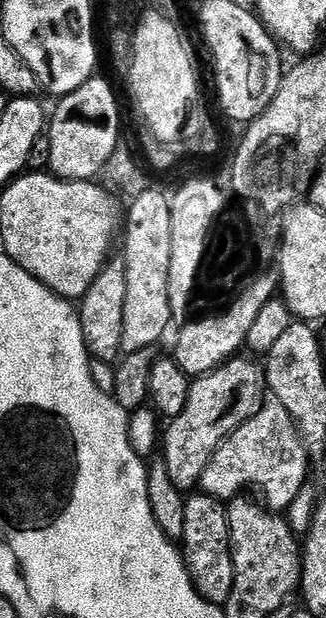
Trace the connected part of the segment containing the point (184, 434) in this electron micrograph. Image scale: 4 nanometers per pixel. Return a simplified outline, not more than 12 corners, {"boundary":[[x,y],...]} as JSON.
{"boundary":[[232,357],[198,376],[166,424],[179,491],[265,402],[264,364]]}

